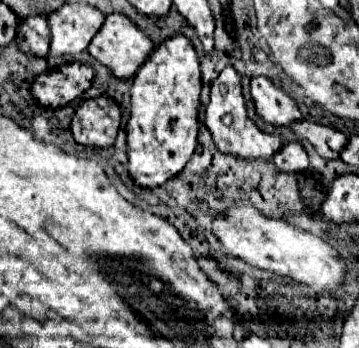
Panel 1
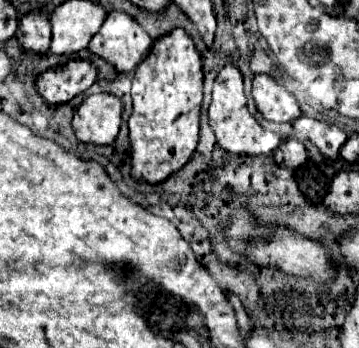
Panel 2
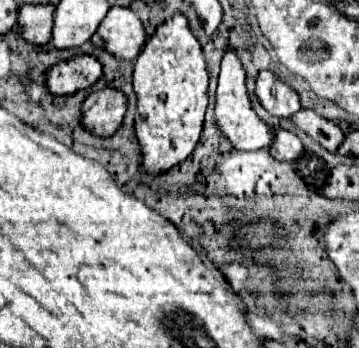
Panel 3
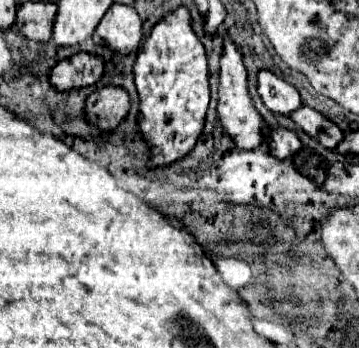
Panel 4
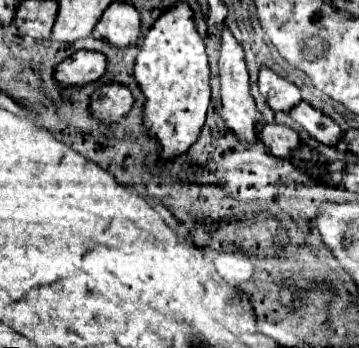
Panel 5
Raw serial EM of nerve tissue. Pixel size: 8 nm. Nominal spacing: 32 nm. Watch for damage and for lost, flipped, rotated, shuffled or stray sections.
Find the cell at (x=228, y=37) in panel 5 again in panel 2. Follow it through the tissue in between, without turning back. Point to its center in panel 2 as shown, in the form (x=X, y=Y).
(x=236, y=131)

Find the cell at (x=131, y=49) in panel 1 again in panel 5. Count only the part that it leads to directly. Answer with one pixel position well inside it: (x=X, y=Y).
(x=119, y=25)

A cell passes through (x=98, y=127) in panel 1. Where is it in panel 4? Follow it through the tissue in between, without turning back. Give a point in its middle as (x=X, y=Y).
(x=108, y=107)

